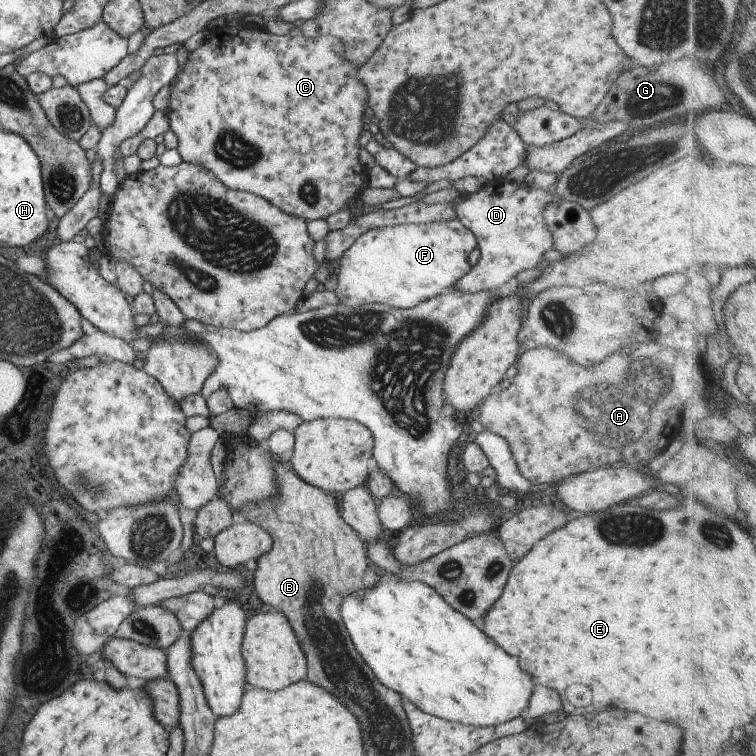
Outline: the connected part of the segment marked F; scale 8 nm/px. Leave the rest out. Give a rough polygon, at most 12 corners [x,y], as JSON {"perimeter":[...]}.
{"perimeter":[[457,218],[369,228],[335,298],[413,308],[472,268]]}

